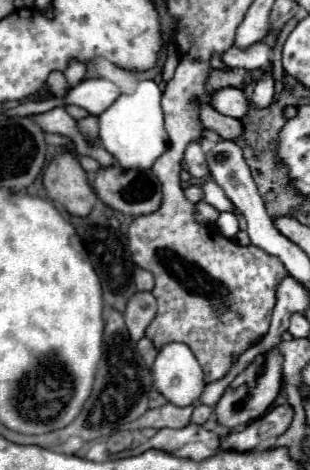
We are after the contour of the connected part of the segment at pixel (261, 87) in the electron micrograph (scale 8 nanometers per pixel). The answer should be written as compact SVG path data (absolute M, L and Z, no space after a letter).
M264 75L260 81L256 81L252 105L258 109L264 109L272 103L272 95L274 95L274 79L270 75Z

